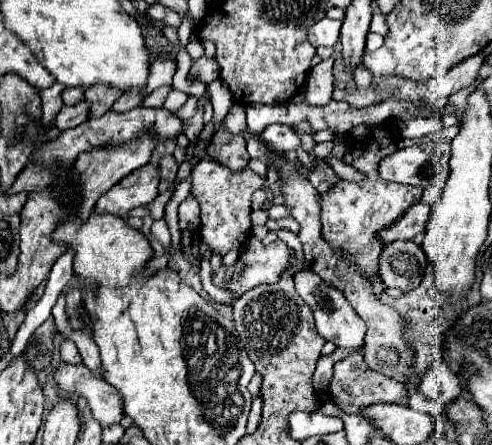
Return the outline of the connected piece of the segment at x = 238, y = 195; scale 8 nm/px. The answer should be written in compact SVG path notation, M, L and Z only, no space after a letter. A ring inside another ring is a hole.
M203 159L191 171L191 195L199 201L201 225L199 235L217 255L227 255L231 249L241 249L251 231L251 195L265 185L265 179L249 167L241 173L227 171L227 167Z

